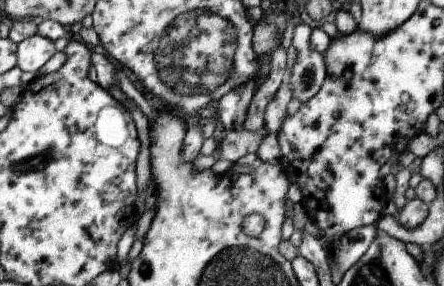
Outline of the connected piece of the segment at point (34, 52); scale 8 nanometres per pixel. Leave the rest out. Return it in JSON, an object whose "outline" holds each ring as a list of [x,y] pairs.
{"outline":[[[37,33],[16,44],[16,67],[21,72],[37,72],[55,52],[53,41]]]}

